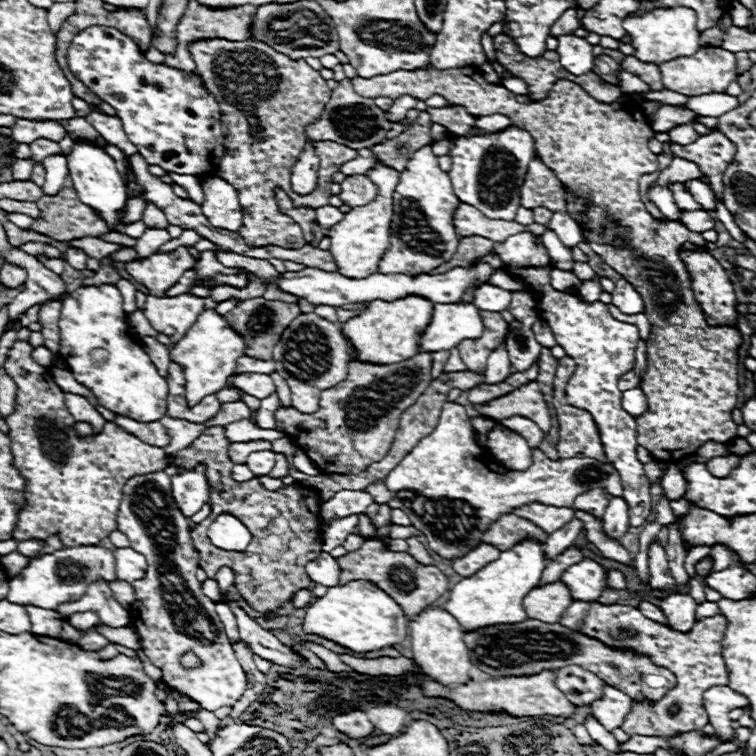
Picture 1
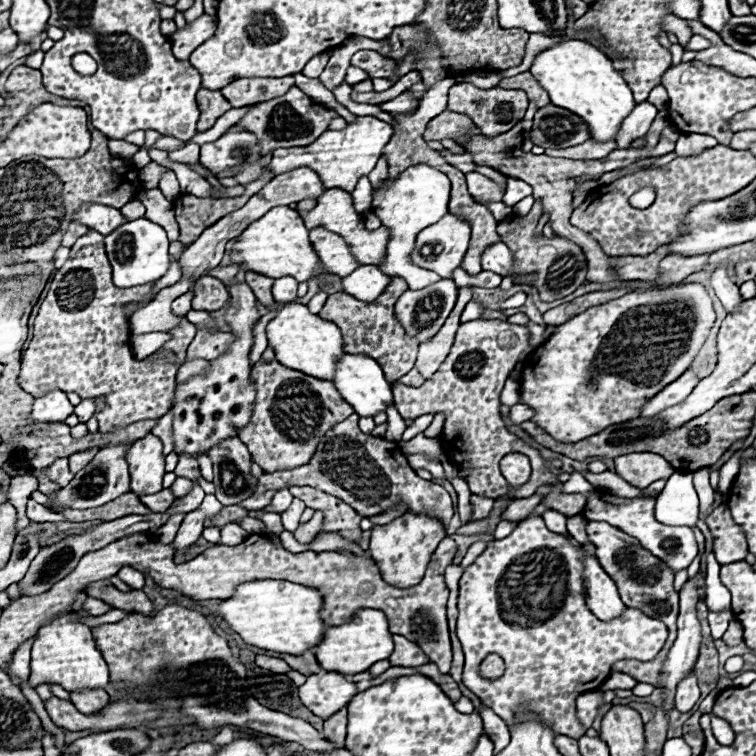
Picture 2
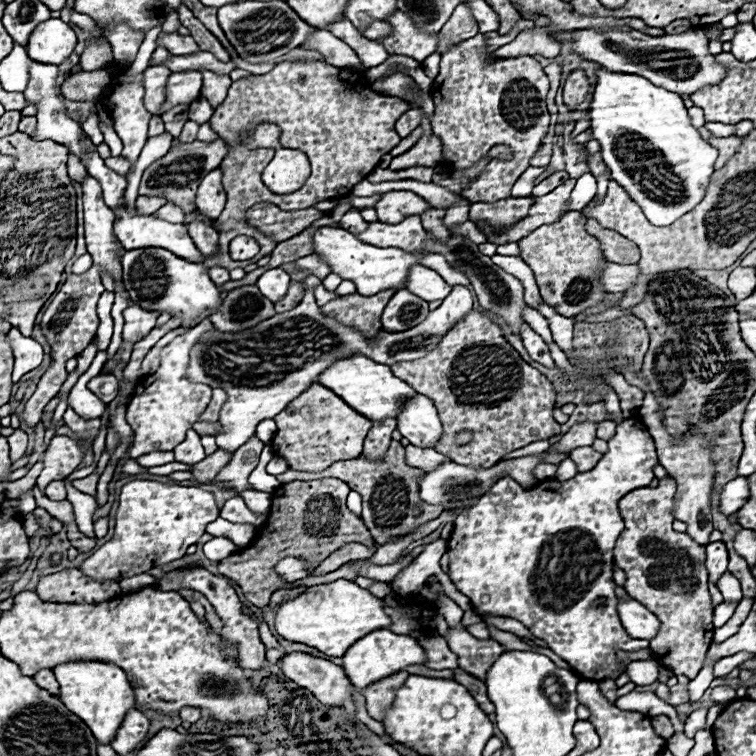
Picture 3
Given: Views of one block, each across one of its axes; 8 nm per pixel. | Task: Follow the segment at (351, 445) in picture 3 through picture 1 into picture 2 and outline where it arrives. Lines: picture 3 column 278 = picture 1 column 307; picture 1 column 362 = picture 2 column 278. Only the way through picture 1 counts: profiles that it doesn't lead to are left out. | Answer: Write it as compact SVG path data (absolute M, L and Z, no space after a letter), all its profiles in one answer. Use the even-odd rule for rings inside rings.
M258 360L252 366L250 380L258 388L252 420L240 430L242 442L248 446L252 460L264 472L290 470L306 464L318 448L318 440L334 424L354 414L352 406L340 398L332 382L310 378L298 370L290 370L276 360Z

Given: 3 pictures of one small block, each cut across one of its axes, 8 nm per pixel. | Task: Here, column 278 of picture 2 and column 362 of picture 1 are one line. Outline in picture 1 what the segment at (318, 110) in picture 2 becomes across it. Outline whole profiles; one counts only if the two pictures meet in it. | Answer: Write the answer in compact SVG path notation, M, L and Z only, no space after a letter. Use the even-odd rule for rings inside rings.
M344 78L332 90L332 98L328 106L324 108L324 114L320 116L320 120L308 126L308 138L310 140L332 140L344 146L352 146L354 150L360 150L360 148L372 148L374 144L382 142L390 130L392 130L392 122L386 118L386 112L374 104L374 98L364 98L356 94L352 88L352 82Z

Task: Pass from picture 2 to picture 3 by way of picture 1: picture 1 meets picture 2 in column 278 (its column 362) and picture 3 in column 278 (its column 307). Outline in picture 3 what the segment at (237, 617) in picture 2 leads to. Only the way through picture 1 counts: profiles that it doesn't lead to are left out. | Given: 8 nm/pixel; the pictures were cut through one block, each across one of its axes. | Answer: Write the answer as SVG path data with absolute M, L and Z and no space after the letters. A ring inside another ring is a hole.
M336 580L330 584L312 586L302 596L280 604L278 614L276 614L276 632L282 638L286 638L290 642L308 644L308 646L312 646L312 648L316 648L328 656L336 656L336 658L342 658L346 654L346 650L362 636L366 636L378 628L388 628L390 624L392 624L392 618L384 612L384 600L372 596L366 588L360 588L352 580Z

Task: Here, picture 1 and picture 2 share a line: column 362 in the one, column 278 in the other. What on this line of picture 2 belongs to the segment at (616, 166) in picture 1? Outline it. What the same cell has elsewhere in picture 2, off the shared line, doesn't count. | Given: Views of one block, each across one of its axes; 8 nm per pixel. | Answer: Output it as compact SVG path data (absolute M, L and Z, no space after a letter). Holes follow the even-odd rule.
M292 76L284 78L238 78L232 84L222 88L224 98L234 106L246 106L250 102L262 102L266 98L278 98L278 94L284 94L294 86Z

